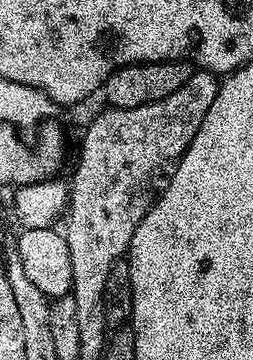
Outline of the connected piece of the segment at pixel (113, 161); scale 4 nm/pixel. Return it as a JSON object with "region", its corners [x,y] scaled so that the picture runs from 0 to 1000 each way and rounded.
{"region":[[[779,192],[739,236],[692,247],[676,269],[644,269],[644,281],[549,292],[534,303],[431,297],[391,311],[320,386],[320,444],[289,475],[289,500],[269,500],[269,550],[534,550],[542,528],[632,464],[664,467],[755,403],[787,347],[802,347],[818,303],[834,303],[834,281],[850,281],[862,239],[862,211]]]}

